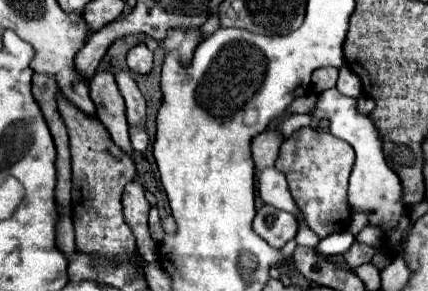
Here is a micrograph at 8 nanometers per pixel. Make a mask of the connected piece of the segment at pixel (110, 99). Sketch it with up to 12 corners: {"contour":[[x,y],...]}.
{"contour":[[113,73],[91,79],[97,119],[115,145],[133,153],[125,101]]}

